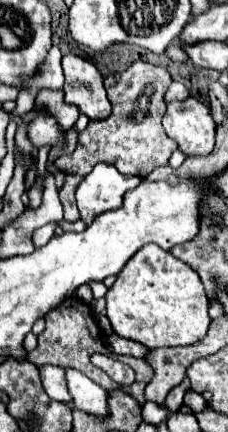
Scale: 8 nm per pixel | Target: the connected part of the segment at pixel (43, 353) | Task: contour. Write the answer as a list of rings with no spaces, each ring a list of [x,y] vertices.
[[[68,298],[66,302],[62,302],[54,310],[50,310],[50,314],[46,314],[46,328],[38,336],[38,346],[28,354],[28,360],[32,364],[36,364],[36,366],[58,364],[62,368],[64,366],[76,368],[76,370],[84,372],[88,378],[92,378],[96,384],[100,384],[104,390],[120,388],[104,370],[100,370],[100,368],[96,368],[96,366],[90,364],[90,354],[94,354],[94,352],[106,352],[106,354],[110,354],[110,348],[106,346],[106,342],[102,338],[102,332],[100,332],[98,324],[94,322],[90,306],[82,304],[80,300]]]

